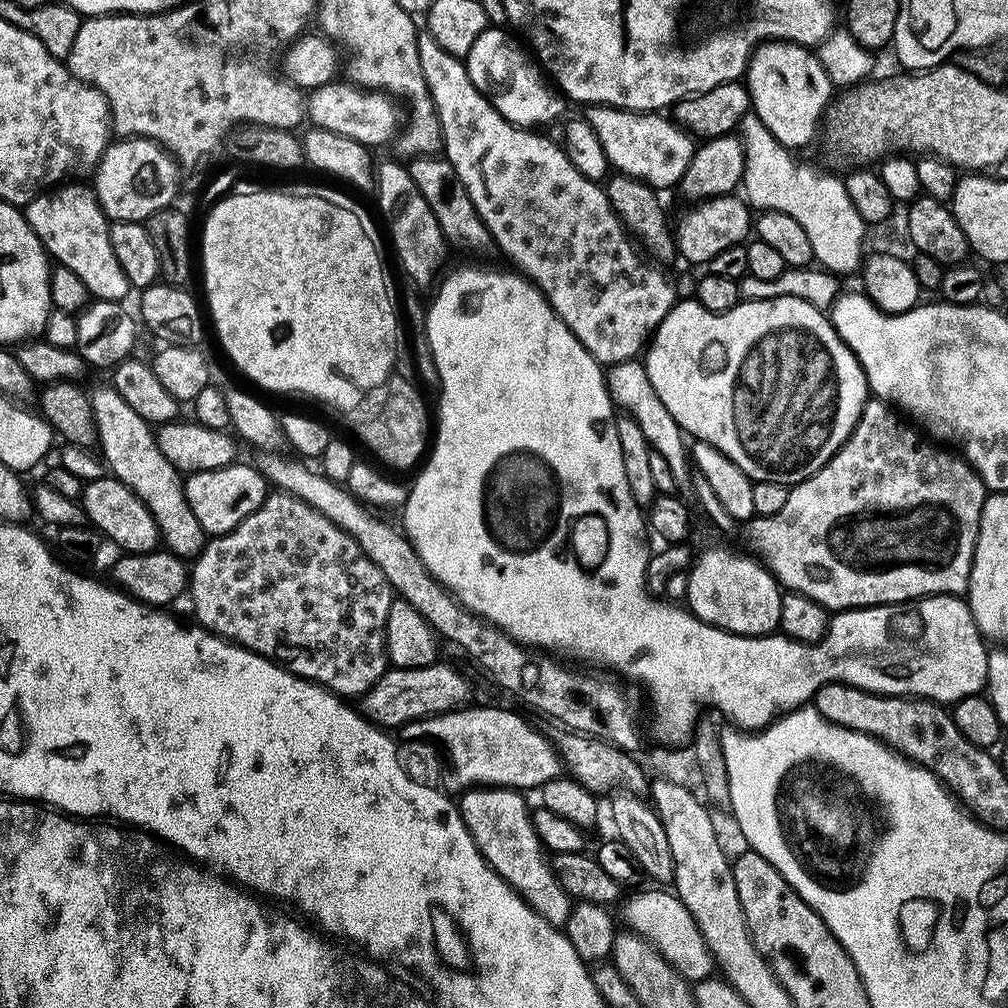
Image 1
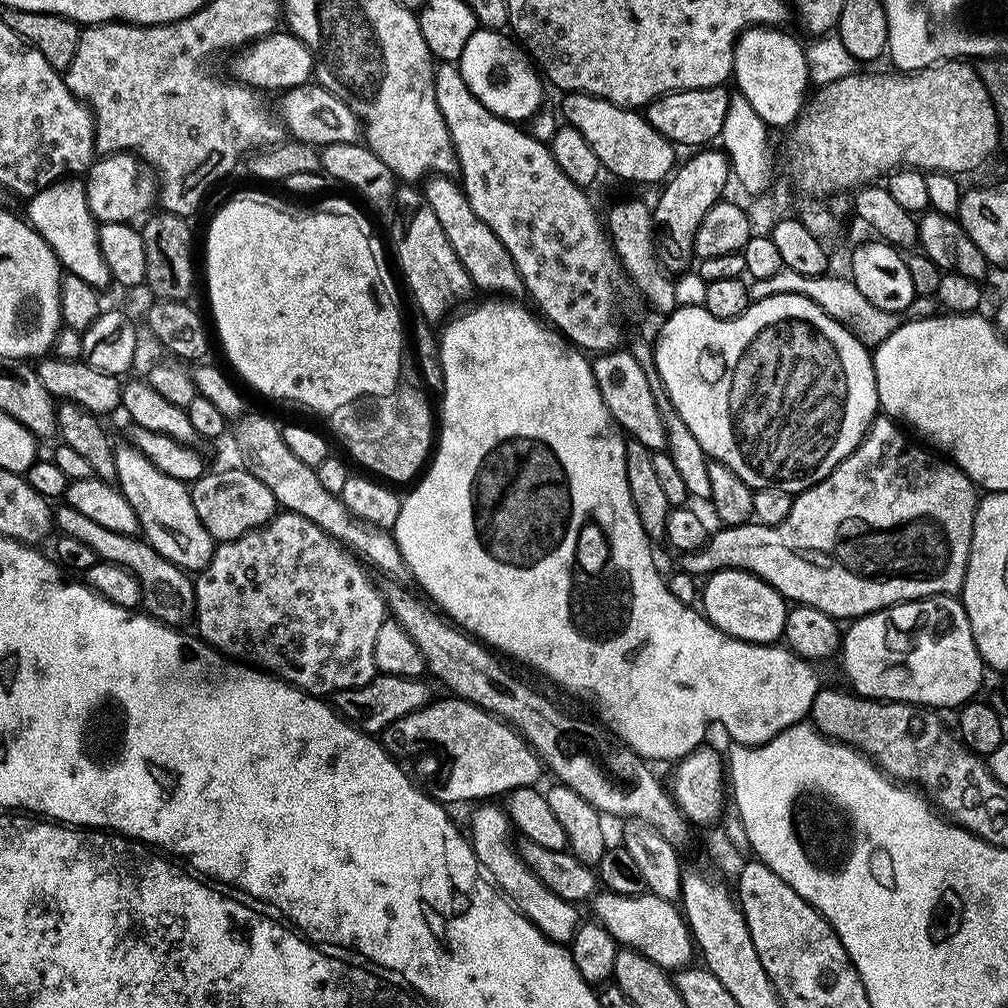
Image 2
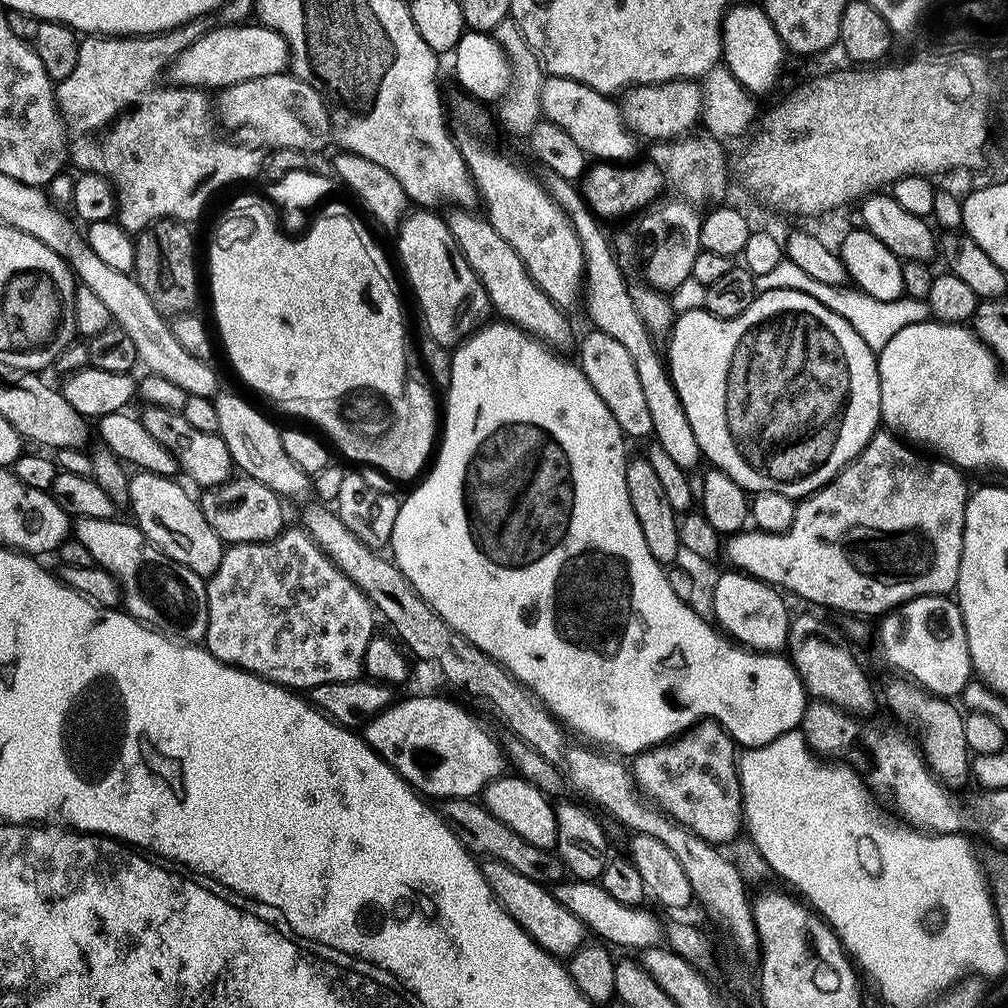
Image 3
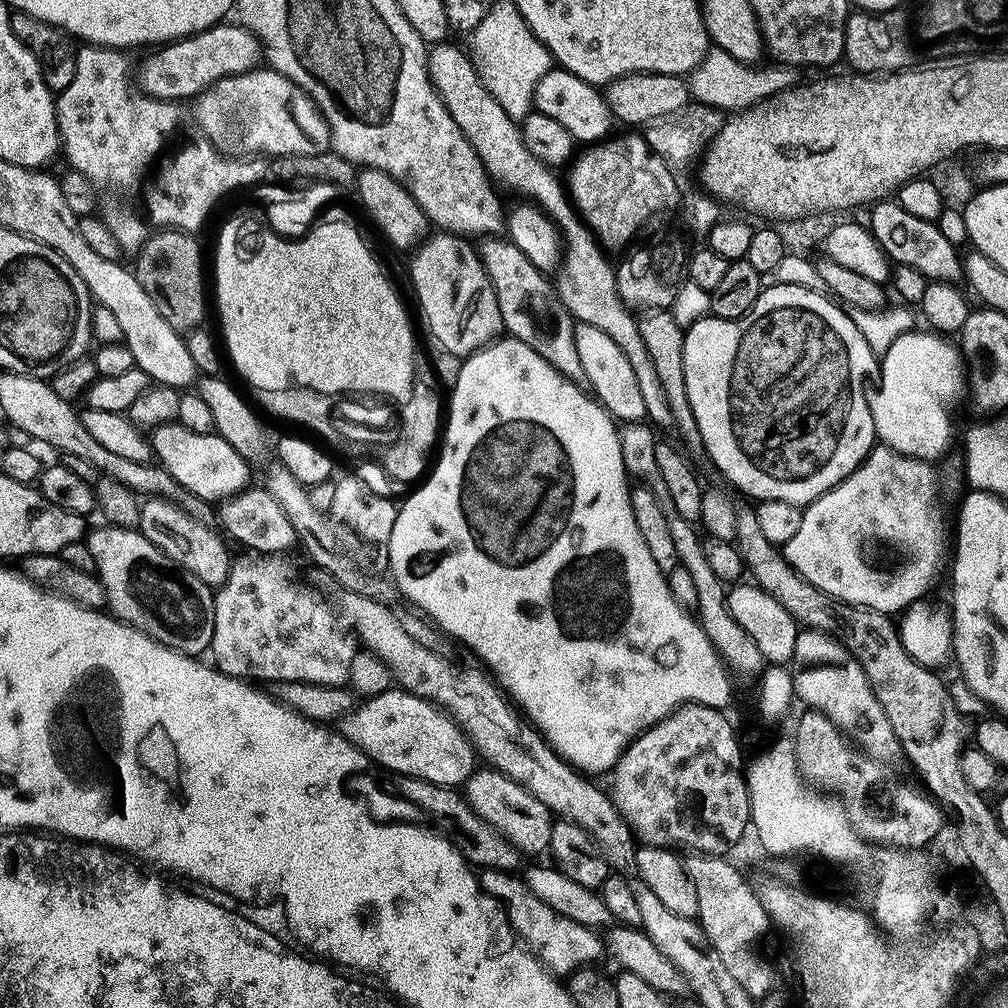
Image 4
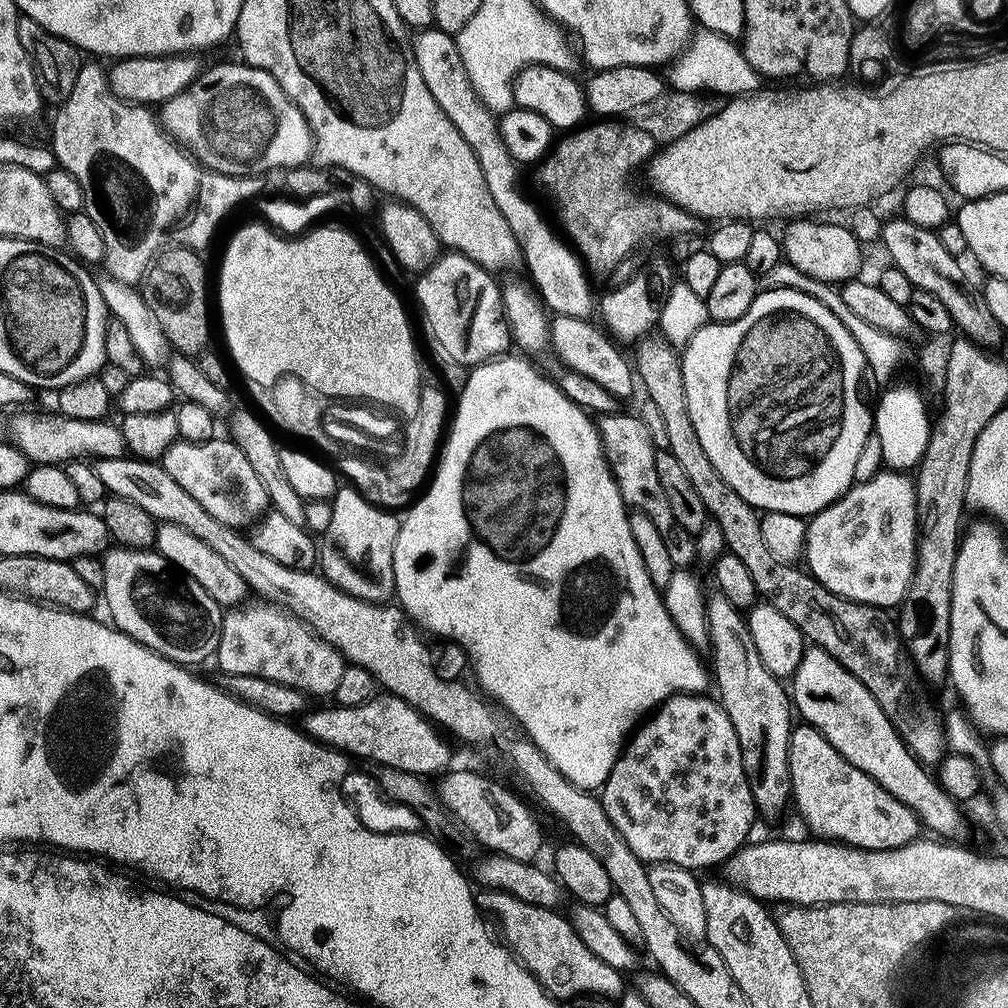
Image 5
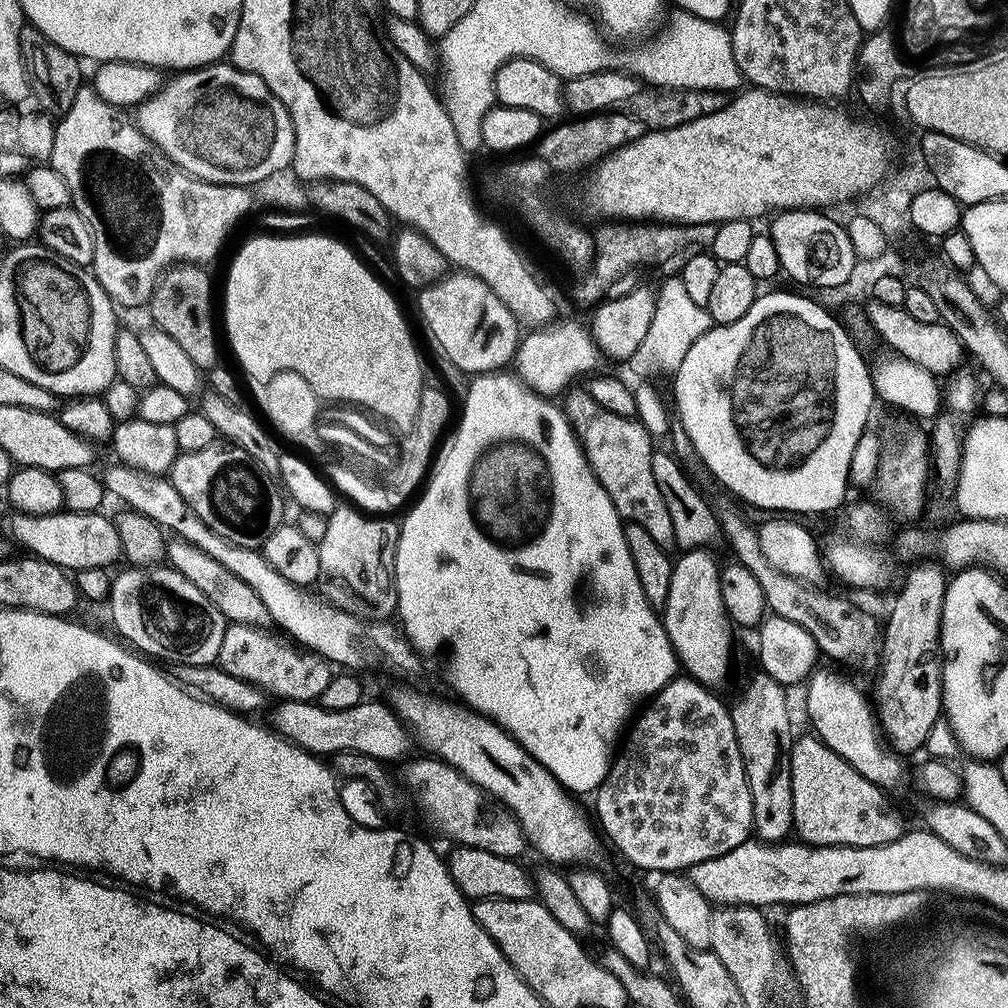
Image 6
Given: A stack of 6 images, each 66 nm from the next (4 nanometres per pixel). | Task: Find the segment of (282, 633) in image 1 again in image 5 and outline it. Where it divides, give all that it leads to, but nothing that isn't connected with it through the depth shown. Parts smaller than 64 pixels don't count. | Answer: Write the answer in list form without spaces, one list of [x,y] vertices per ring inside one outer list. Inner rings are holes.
[[[245,603],[232,606],[224,612],[222,634],[214,657],[215,667],[226,674],[254,674],[257,678],[270,678],[270,682],[282,682],[282,686],[294,686],[309,697],[331,697],[338,690],[342,670],[346,666],[344,656],[330,642],[326,642],[314,629],[299,616],[271,603]]]

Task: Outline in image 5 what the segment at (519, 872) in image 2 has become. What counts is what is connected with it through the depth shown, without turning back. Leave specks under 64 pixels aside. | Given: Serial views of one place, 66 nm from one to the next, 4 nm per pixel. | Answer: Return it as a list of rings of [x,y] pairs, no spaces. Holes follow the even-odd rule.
[[[480,890],[475,893],[475,898],[477,908],[489,917],[496,916],[497,922],[500,923],[499,935],[508,951],[557,1000],[568,1002],[575,997],[589,994],[609,998],[624,995],[625,977],[618,970],[606,966],[602,958],[586,950],[586,942],[578,938],[567,915],[559,916],[559,911],[522,902],[522,898],[514,898],[508,892]]]

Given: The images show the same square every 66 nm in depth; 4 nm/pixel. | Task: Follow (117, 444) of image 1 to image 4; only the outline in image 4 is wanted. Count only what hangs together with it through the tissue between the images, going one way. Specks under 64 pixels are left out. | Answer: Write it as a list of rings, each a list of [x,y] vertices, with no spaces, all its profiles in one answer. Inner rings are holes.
[[[148,498],[140,505],[139,531],[158,550],[162,550],[178,567],[185,568],[194,578],[213,590],[221,588],[232,569],[233,557],[228,556],[228,548],[223,540],[213,531],[213,527],[190,518],[177,504],[170,500]]]

